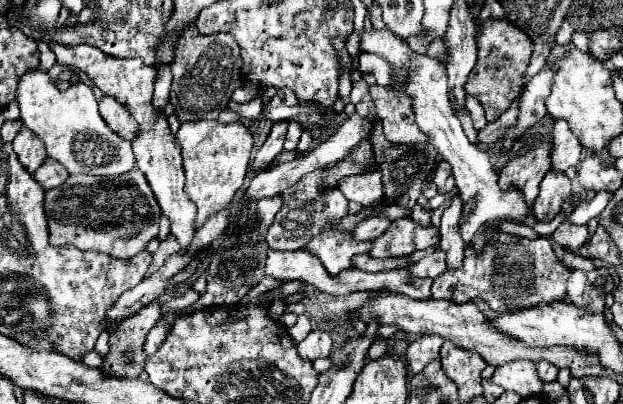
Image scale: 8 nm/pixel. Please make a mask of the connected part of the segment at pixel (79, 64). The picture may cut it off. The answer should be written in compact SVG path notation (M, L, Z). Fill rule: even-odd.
M53 43L51 51L57 57L57 63L65 65L65 73L59 75L59 81L67 81L69 77L73 77L77 73L85 73L89 75L89 79L107 95L117 97L117 101L121 101L121 105L125 105L129 109L129 113L133 115L133 119L139 123L139 133L133 139L133 153L137 159L137 169L141 173L145 173L157 203L161 207L161 211L171 219L171 233L177 237L181 251L187 249L189 241L193 239L195 233L195 205L187 199L187 195L183 193L183 185L185 185L185 175L183 175L183 167L181 167L181 151L175 145L175 135L169 129L167 117L163 111L157 111L151 103L153 99L153 83L155 83L155 75L157 69L145 65L143 61L137 59L117 59L117 57L109 57L105 53L101 53L97 47L93 45L59 45Z

